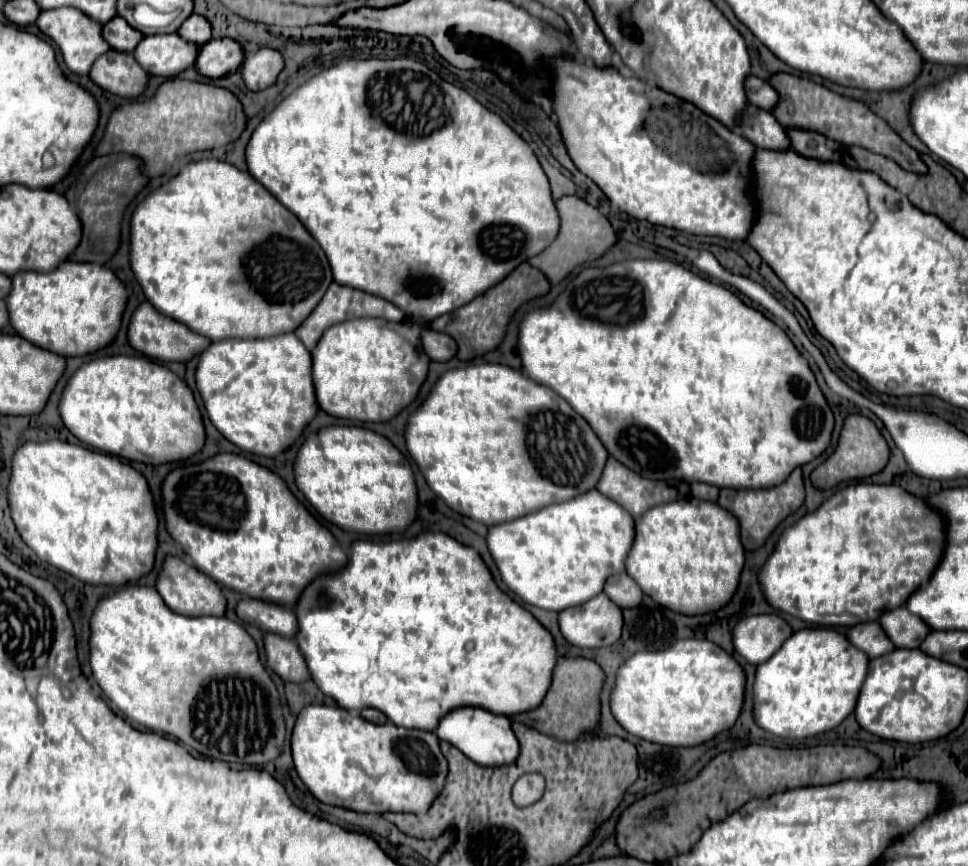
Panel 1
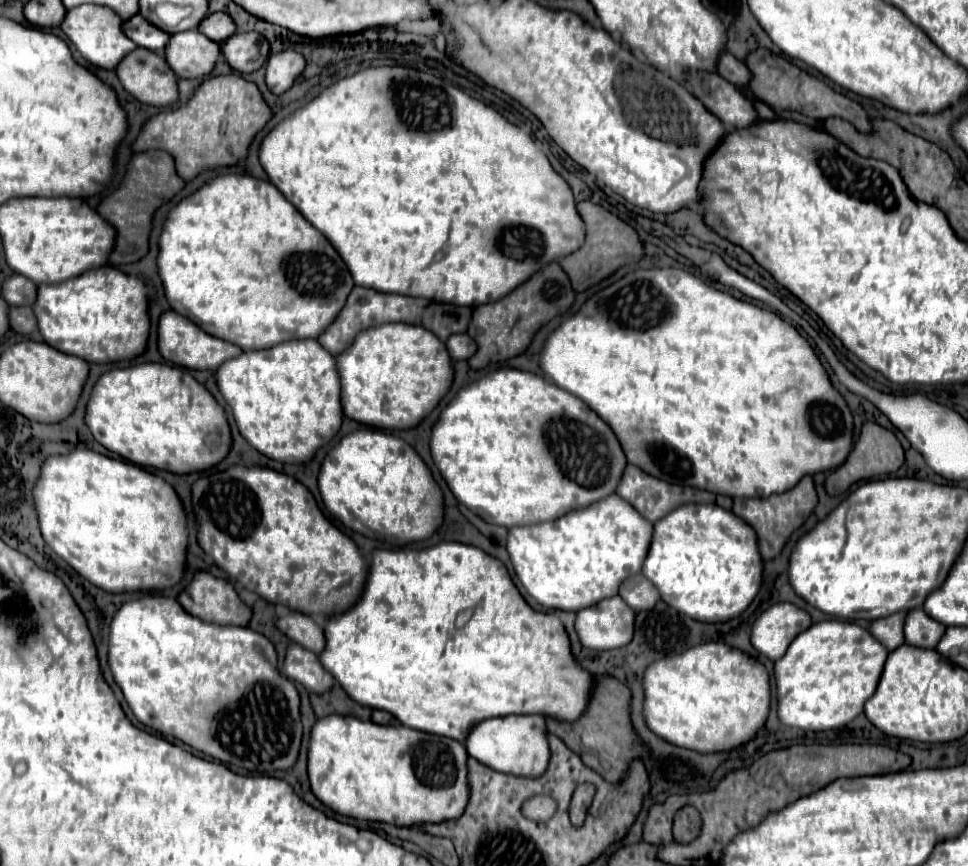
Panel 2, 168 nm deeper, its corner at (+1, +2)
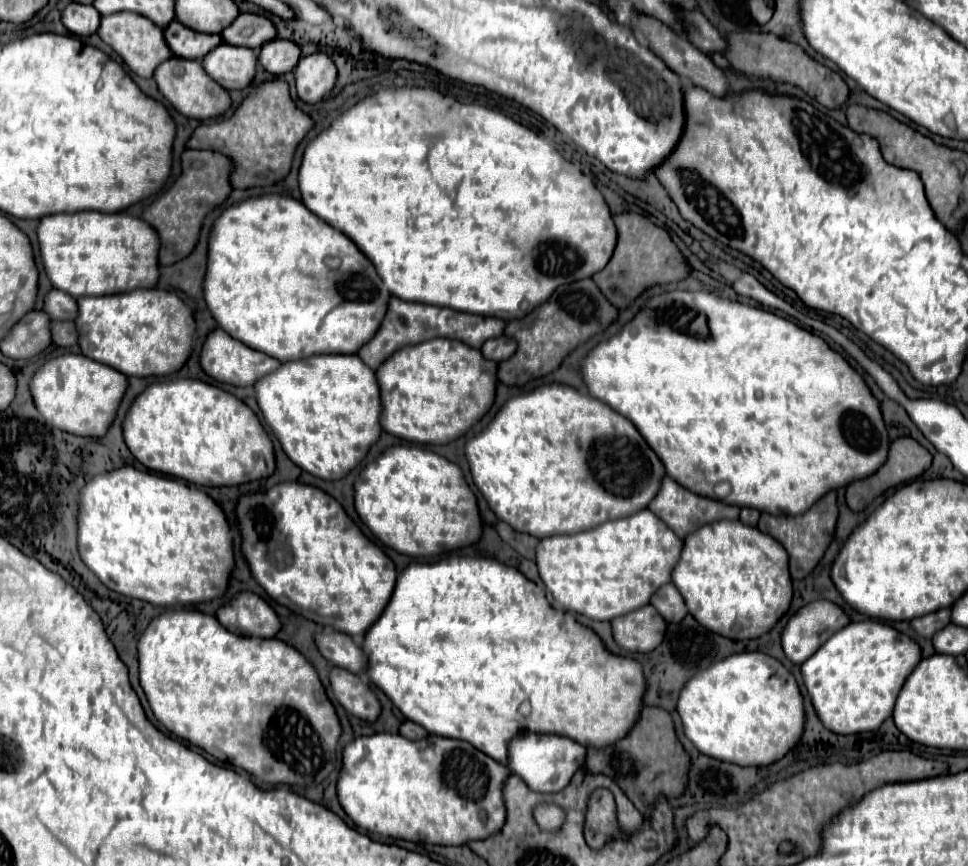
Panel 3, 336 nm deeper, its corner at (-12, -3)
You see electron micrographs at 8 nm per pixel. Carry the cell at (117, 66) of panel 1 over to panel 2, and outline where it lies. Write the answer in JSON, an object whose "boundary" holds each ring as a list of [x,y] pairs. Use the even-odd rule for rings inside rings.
{"boundary":[[[137,48],[121,60],[117,76],[125,90],[145,104],[171,106],[179,100],[179,78],[169,68],[163,54]]]}

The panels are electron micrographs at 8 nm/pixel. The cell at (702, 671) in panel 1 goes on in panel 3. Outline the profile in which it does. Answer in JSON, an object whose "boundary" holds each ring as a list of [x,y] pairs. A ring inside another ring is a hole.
{"boundary":[[[754,651],[754,653],[734,653],[722,661],[716,661],[714,665],[710,665],[706,671],[700,671],[696,675],[692,675],[682,691],[680,691],[680,697],[678,697],[678,705],[676,705],[676,711],[682,719],[682,729],[684,729],[684,735],[694,743],[694,747],[708,755],[708,757],[714,757],[714,759],[720,759],[720,761],[728,761],[728,763],[736,763],[736,765],[768,765],[768,763],[774,763],[778,761],[780,757],[784,757],[788,753],[788,749],[792,749],[802,733],[802,727],[804,727],[804,707],[802,707],[802,695],[800,695],[800,689],[796,685],[796,679],[792,677],[792,673],[780,663],[776,661],[774,657],[770,655],[764,655],[760,651]]]}

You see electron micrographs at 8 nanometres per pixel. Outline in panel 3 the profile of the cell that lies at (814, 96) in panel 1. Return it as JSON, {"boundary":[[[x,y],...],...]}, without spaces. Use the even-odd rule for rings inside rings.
{"boundary":[[[732,33],[728,37],[728,53],[726,59],[732,63],[734,69],[758,77],[758,79],[770,79],[780,83],[790,83],[794,87],[800,87],[808,97],[816,99],[826,109],[838,109],[848,101],[848,85],[842,81],[838,73],[832,69],[818,65],[814,59],[810,59],[798,45],[788,43],[784,39],[778,39],[776,35],[762,35],[762,33]]]}

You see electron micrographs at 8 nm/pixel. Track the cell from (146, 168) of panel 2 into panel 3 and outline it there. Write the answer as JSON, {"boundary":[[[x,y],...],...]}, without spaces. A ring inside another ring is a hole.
{"boundary":[[[190,149],[180,155],[180,177],[168,187],[168,191],[158,195],[142,211],[142,219],[148,225],[152,225],[152,229],[160,237],[160,251],[158,251],[160,263],[172,265],[192,251],[204,215],[212,207],[222,203],[230,193],[230,183],[228,183],[230,165],[232,163],[226,155],[222,157],[222,153],[214,153],[214,151]]]}

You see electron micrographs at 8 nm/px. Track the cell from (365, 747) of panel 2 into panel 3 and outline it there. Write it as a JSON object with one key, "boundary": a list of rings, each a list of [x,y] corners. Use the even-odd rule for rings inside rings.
{"boundary":[[[376,733],[356,737],[342,751],[342,769],[338,773],[336,793],[346,815],[362,829],[392,839],[408,839],[414,843],[434,845],[464,845],[472,839],[486,839],[504,825],[502,783],[510,769],[482,751],[474,749],[468,741],[446,739],[428,735],[420,741],[410,741],[402,735]]]}

